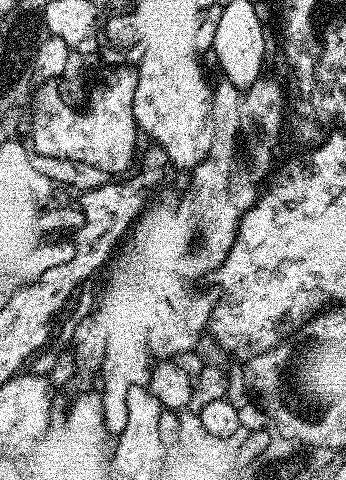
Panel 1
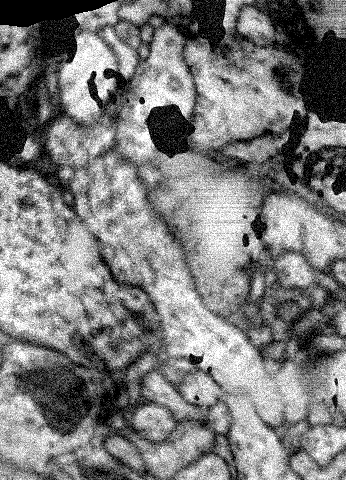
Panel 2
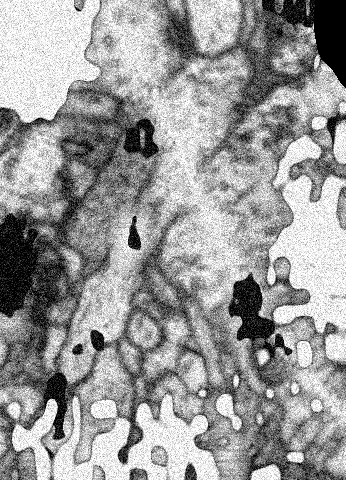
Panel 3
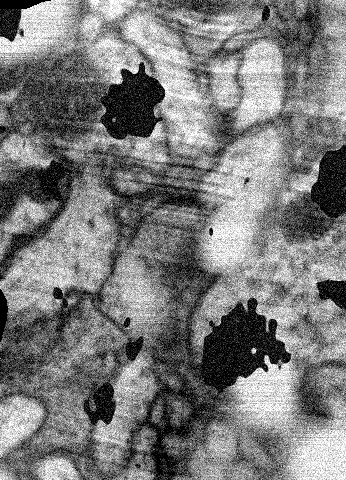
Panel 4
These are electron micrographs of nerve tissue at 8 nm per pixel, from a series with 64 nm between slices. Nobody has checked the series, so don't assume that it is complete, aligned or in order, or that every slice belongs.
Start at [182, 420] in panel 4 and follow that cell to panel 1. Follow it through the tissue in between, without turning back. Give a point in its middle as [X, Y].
[170, 383]

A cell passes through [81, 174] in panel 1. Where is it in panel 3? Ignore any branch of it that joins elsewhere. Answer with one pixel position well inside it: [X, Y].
[89, 106]

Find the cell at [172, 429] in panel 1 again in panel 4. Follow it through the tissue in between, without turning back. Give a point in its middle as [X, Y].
[157, 415]

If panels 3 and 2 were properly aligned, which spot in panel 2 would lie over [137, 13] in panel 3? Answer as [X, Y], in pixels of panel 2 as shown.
[162, 84]

